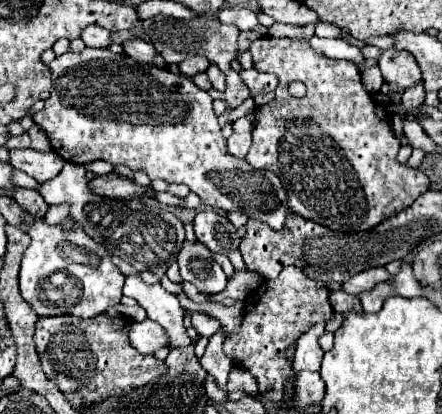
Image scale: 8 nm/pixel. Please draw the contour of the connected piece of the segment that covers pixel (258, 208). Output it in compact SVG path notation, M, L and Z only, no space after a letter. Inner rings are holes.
M86 47L82 53L64 53L58 55L50 63L52 71L52 91L44 101L44 109L34 115L34 123L38 123L48 135L52 149L70 163L90 163L96 159L104 159L112 165L122 163L130 169L142 169L148 177L166 179L168 183L184 183L202 197L204 205L212 205L224 211L242 211L252 219L260 219L276 231L284 229L288 207L288 193L282 187L276 173L266 169L254 171L248 161L230 155L226 147L226 139L222 135L218 117L212 109L212 97L198 89L190 77L174 75L168 69L158 69L154 65L138 65L132 57L110 53L108 49L90 49Z

